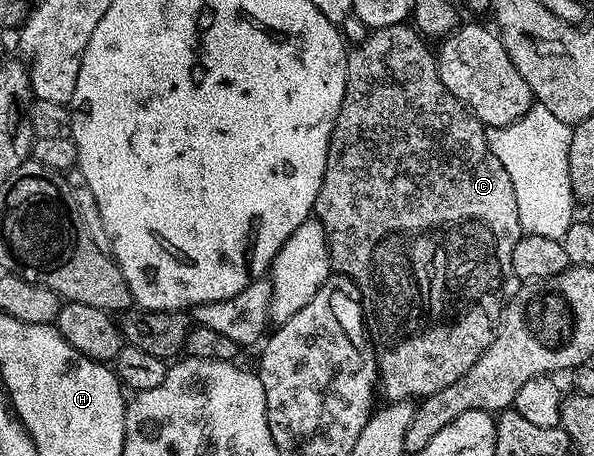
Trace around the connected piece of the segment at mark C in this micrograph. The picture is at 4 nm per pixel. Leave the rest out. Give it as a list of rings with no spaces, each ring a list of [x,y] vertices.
[[[400,22],[387,28],[369,30],[365,37],[348,51],[349,63],[347,64],[347,80],[345,81],[343,104],[339,108],[337,123],[333,125],[331,140],[327,148],[327,164],[323,172],[323,184],[319,188],[319,196],[313,205],[313,214],[316,221],[320,222],[323,232],[329,241],[329,260],[332,269],[336,273],[344,274],[345,277],[352,280],[357,286],[357,291],[361,294],[361,308],[365,316],[365,329],[369,332],[369,341],[372,342],[373,351],[377,357],[379,394],[380,397],[385,397],[385,400],[389,402],[404,402],[406,400],[428,398],[429,395],[439,392],[451,384],[455,384],[455,380],[459,380],[459,376],[466,374],[471,368],[471,364],[475,364],[475,360],[479,355],[496,340],[497,327],[502,314],[505,312],[505,307],[517,295],[519,289],[519,280],[515,276],[515,268],[511,268],[511,252],[515,252],[515,244],[523,237],[523,231],[519,224],[519,204],[515,204],[515,188],[511,188],[511,176],[507,176],[507,168],[503,168],[503,164],[499,164],[499,156],[495,156],[495,152],[491,152],[491,148],[487,144],[487,136],[485,135],[487,127],[485,123],[480,122],[458,98],[451,96],[451,92],[447,92],[447,88],[437,71],[437,60],[434,51],[431,49],[431,46],[429,50],[428,45],[430,46],[430,43],[426,41],[420,30],[405,22]]]

